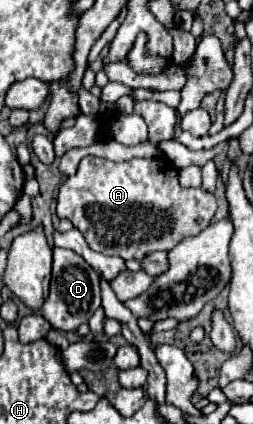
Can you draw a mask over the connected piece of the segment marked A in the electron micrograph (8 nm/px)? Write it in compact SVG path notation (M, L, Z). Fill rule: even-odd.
M85 156L79 162L77 174L69 176L59 188L57 196L57 216L67 218L87 240L87 244L107 256L145 258L157 250L171 250L183 238L197 236L203 228L209 226L217 210L215 196L203 188L181 188L175 166L167 158L131 158L127 162L115 164L97 156Z

